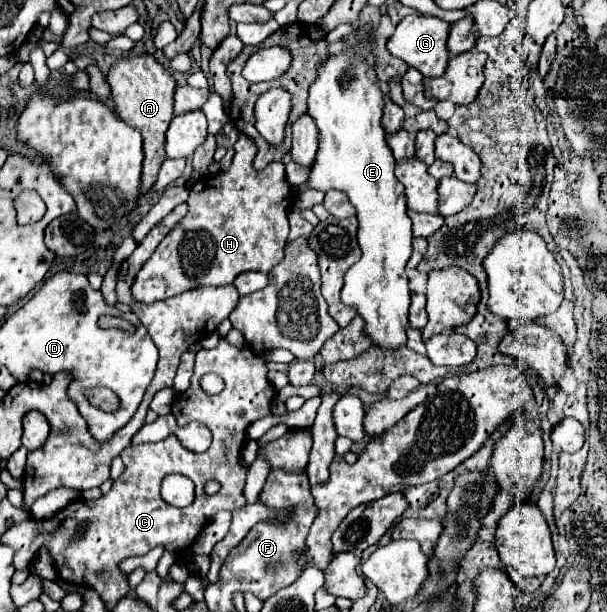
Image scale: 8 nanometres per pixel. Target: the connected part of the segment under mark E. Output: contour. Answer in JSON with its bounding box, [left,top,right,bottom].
[297,30,411,348]

